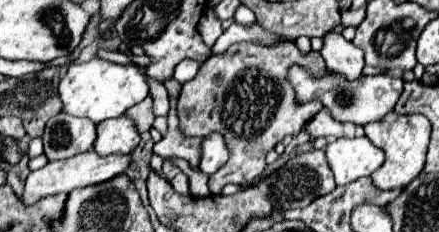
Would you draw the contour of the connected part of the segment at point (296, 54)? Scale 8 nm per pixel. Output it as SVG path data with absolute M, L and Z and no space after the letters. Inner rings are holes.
M240 42L232 44L224 54L210 56L210 60L198 68L198 74L182 84L178 98L180 130L186 136L208 136L218 132L224 136L230 152L220 172L210 176L212 194L220 194L228 182L250 186L260 180L266 166L266 152L282 138L298 134L302 126L322 110L320 100L310 100L306 104L296 102L296 92L288 82L288 70L292 66L308 68L314 76L326 74L322 56L318 52L302 56L294 42L282 42L270 48ZM250 66L258 66L260 74L246 74Z

